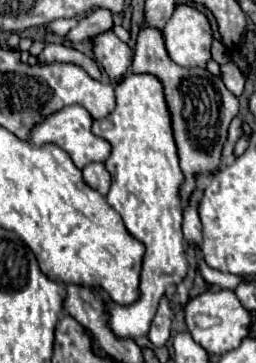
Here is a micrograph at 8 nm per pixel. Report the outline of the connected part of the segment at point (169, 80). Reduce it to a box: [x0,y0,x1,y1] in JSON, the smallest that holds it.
[132,21,238,203]

